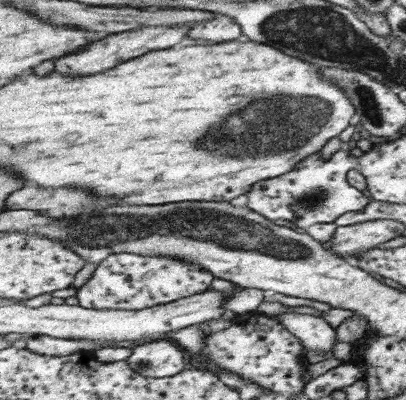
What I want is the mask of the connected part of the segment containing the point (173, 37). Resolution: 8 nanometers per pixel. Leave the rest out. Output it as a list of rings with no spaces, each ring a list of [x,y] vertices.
[[[152,26],[152,28],[140,28],[140,30],[132,30],[132,32],[122,32],[122,34],[112,34],[100,42],[90,44],[88,48],[72,54],[72,56],[64,56],[60,60],[56,60],[56,70],[62,72],[64,76],[88,76],[88,74],[100,74],[110,70],[112,66],[118,66],[126,60],[132,60],[136,56],[142,56],[150,50],[156,48],[170,48],[176,46],[180,42],[184,42],[188,38],[188,26],[180,28],[178,26]]]

